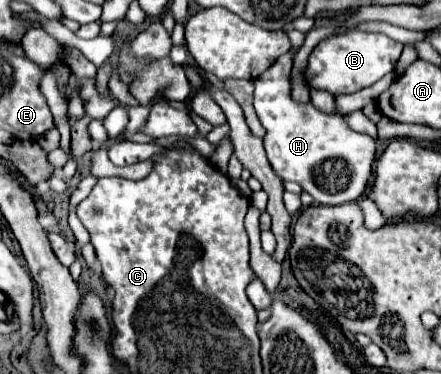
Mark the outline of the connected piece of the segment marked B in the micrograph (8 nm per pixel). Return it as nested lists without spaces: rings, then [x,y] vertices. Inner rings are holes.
[[[355,30],[343,36],[329,36],[321,40],[311,52],[305,78],[307,84],[313,88],[323,88],[331,94],[341,94],[341,92],[351,94],[361,88],[373,86],[385,74],[393,72],[401,52],[403,52],[403,44],[391,40],[385,34]]]

